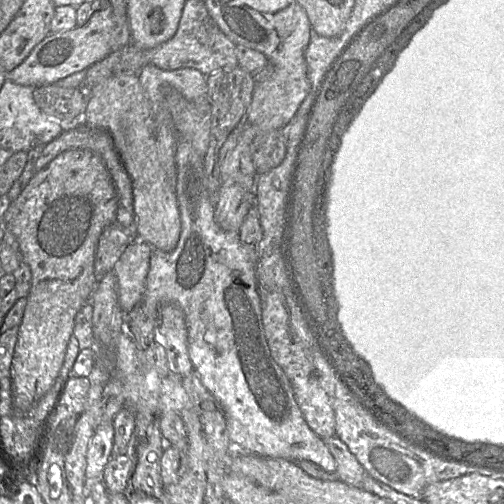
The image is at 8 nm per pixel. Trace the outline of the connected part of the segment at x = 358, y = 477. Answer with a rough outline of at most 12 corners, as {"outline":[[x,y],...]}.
{"outline":[[338,436],[322,439],[338,480],[361,488],[369,474]]}

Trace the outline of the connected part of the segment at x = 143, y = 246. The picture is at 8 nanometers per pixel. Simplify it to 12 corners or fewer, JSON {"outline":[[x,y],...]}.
{"outline":[[135,240],[112,271],[128,313],[142,300],[153,248]]}

